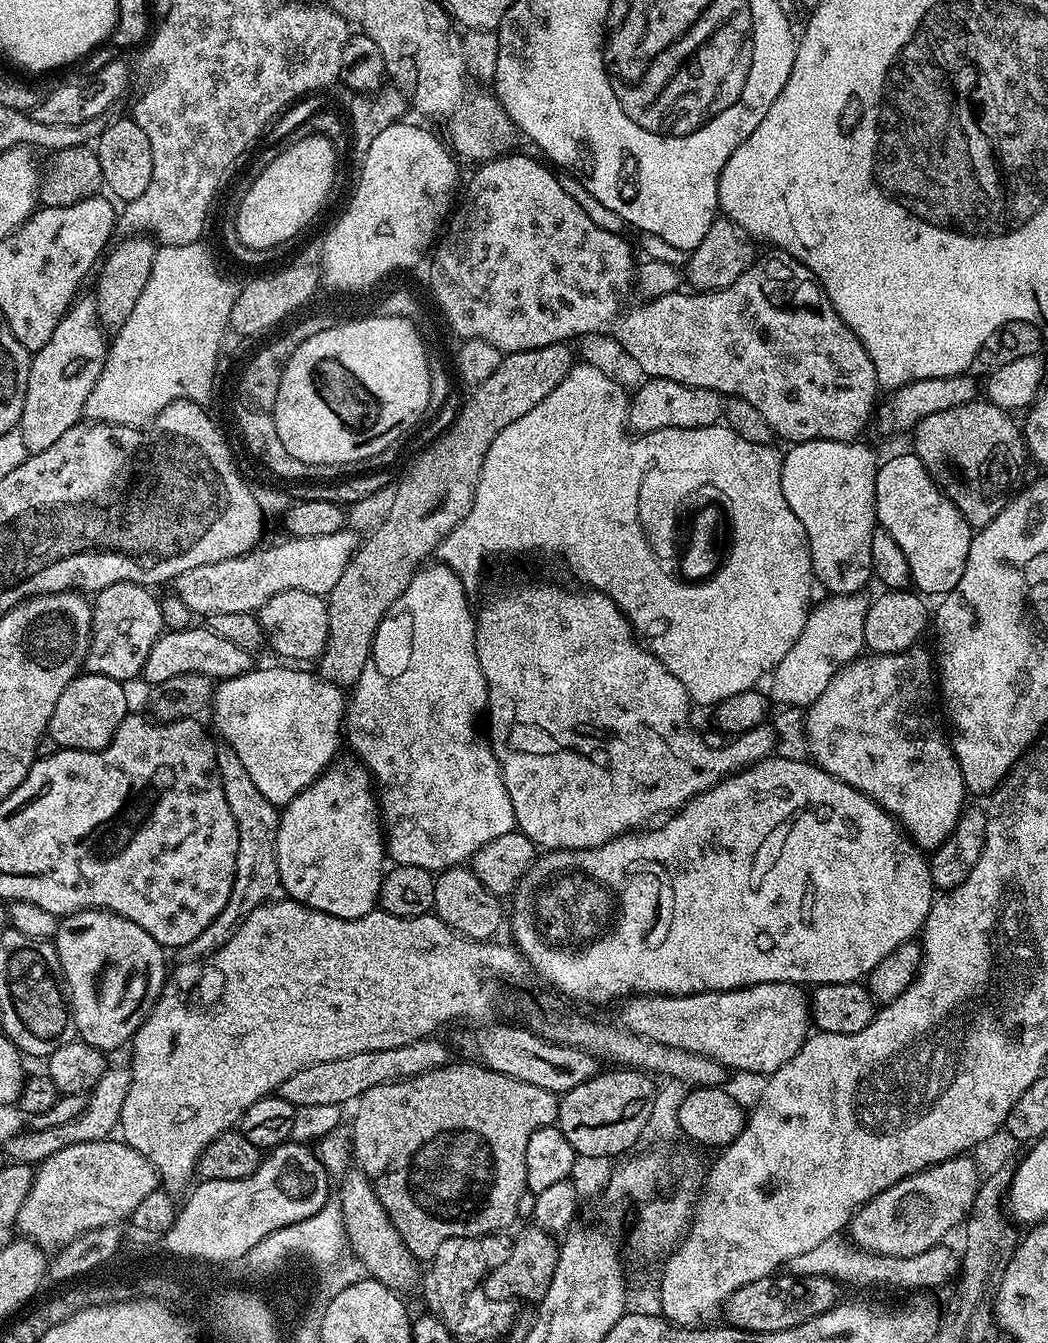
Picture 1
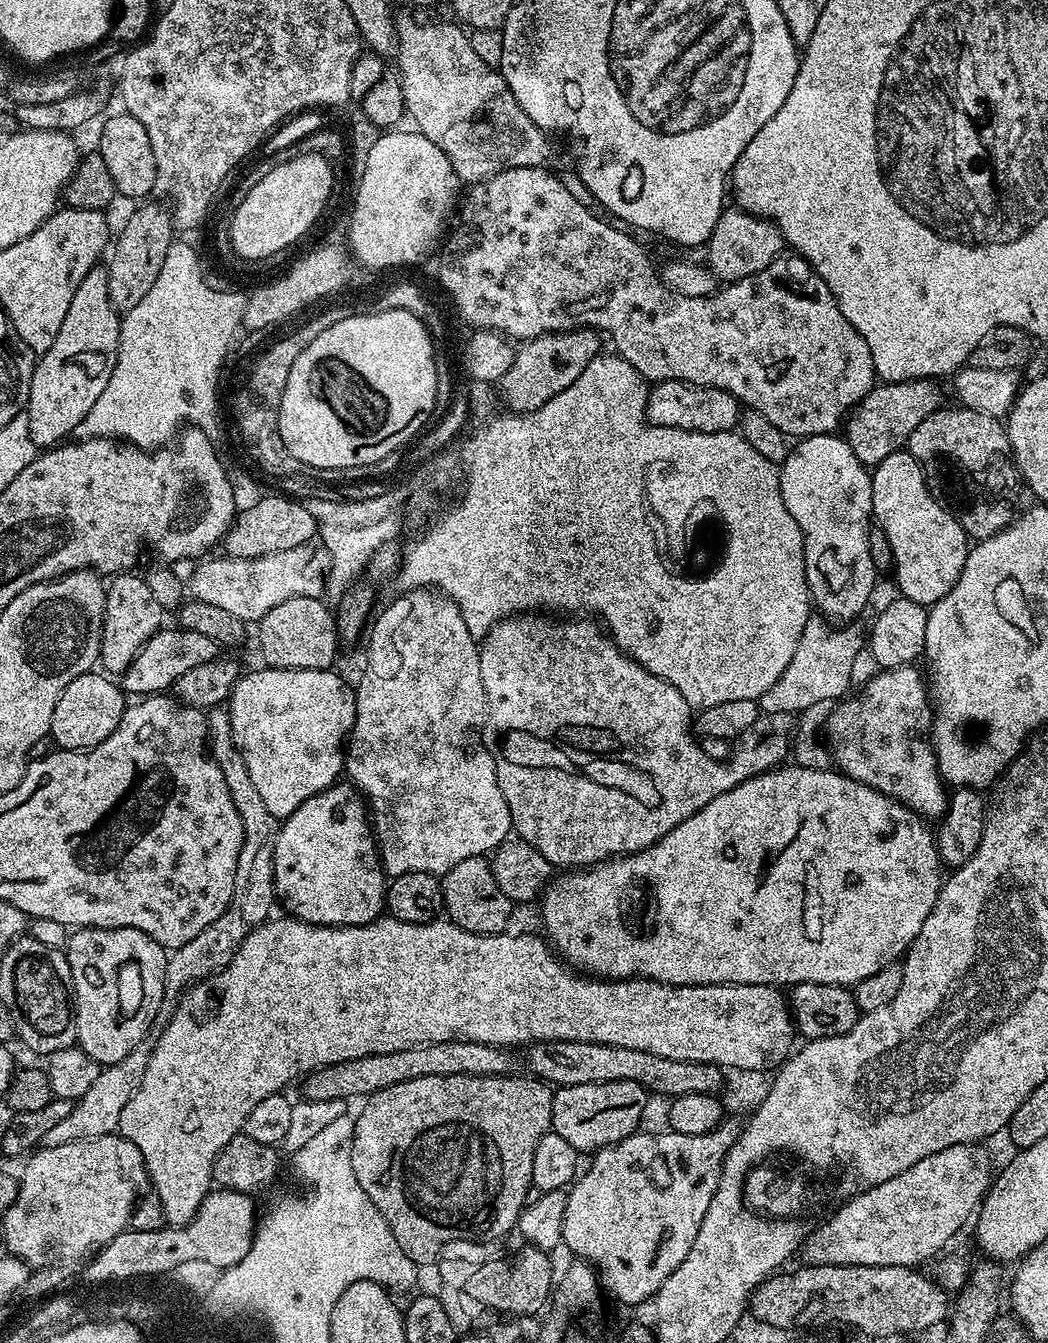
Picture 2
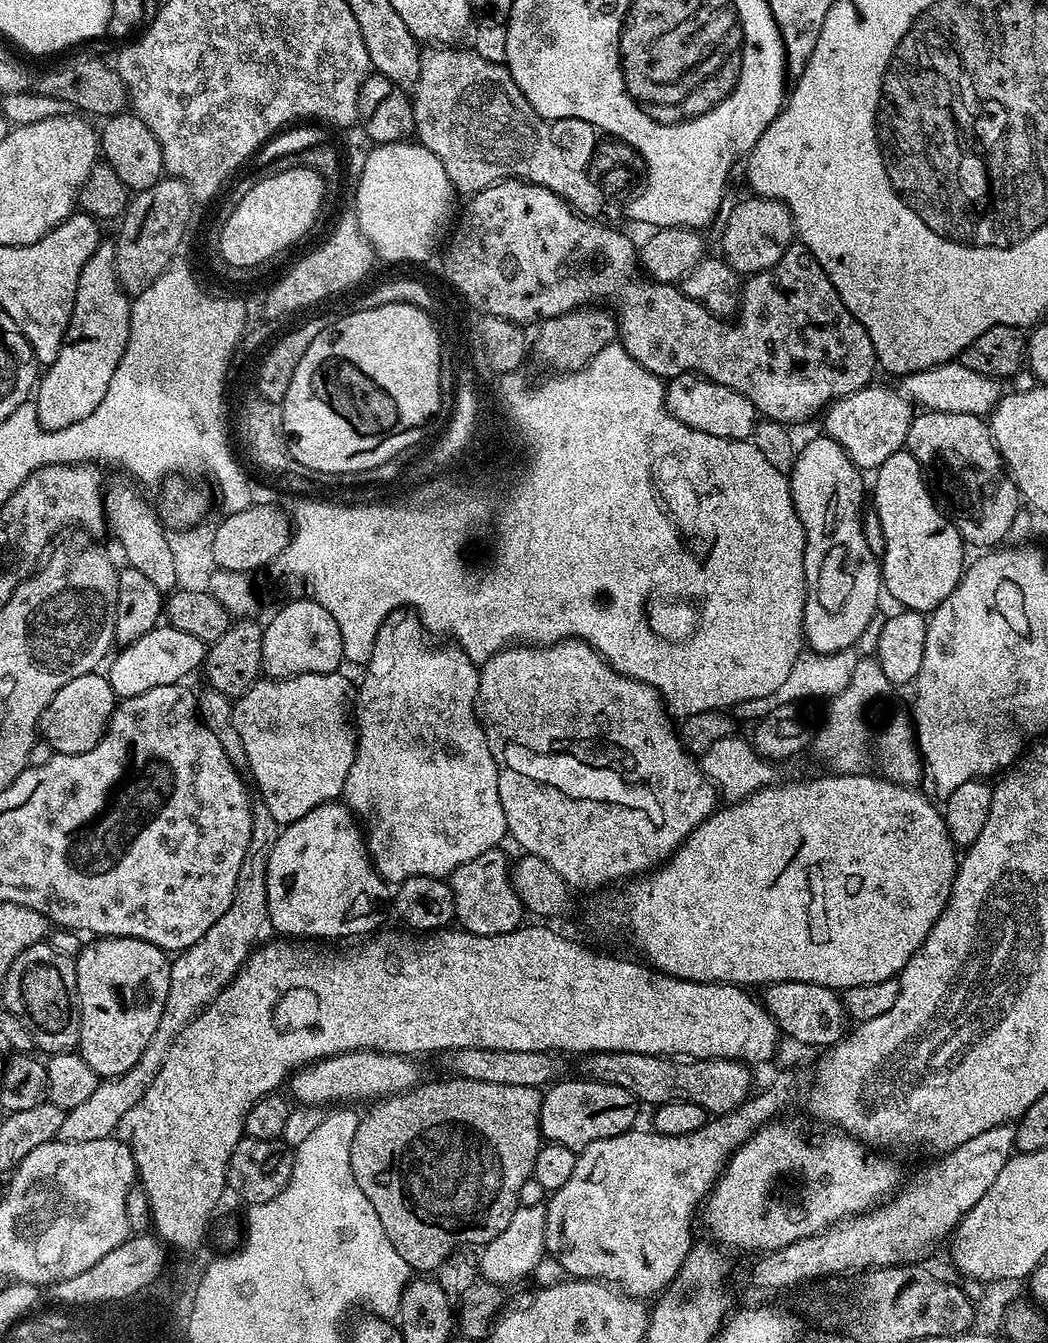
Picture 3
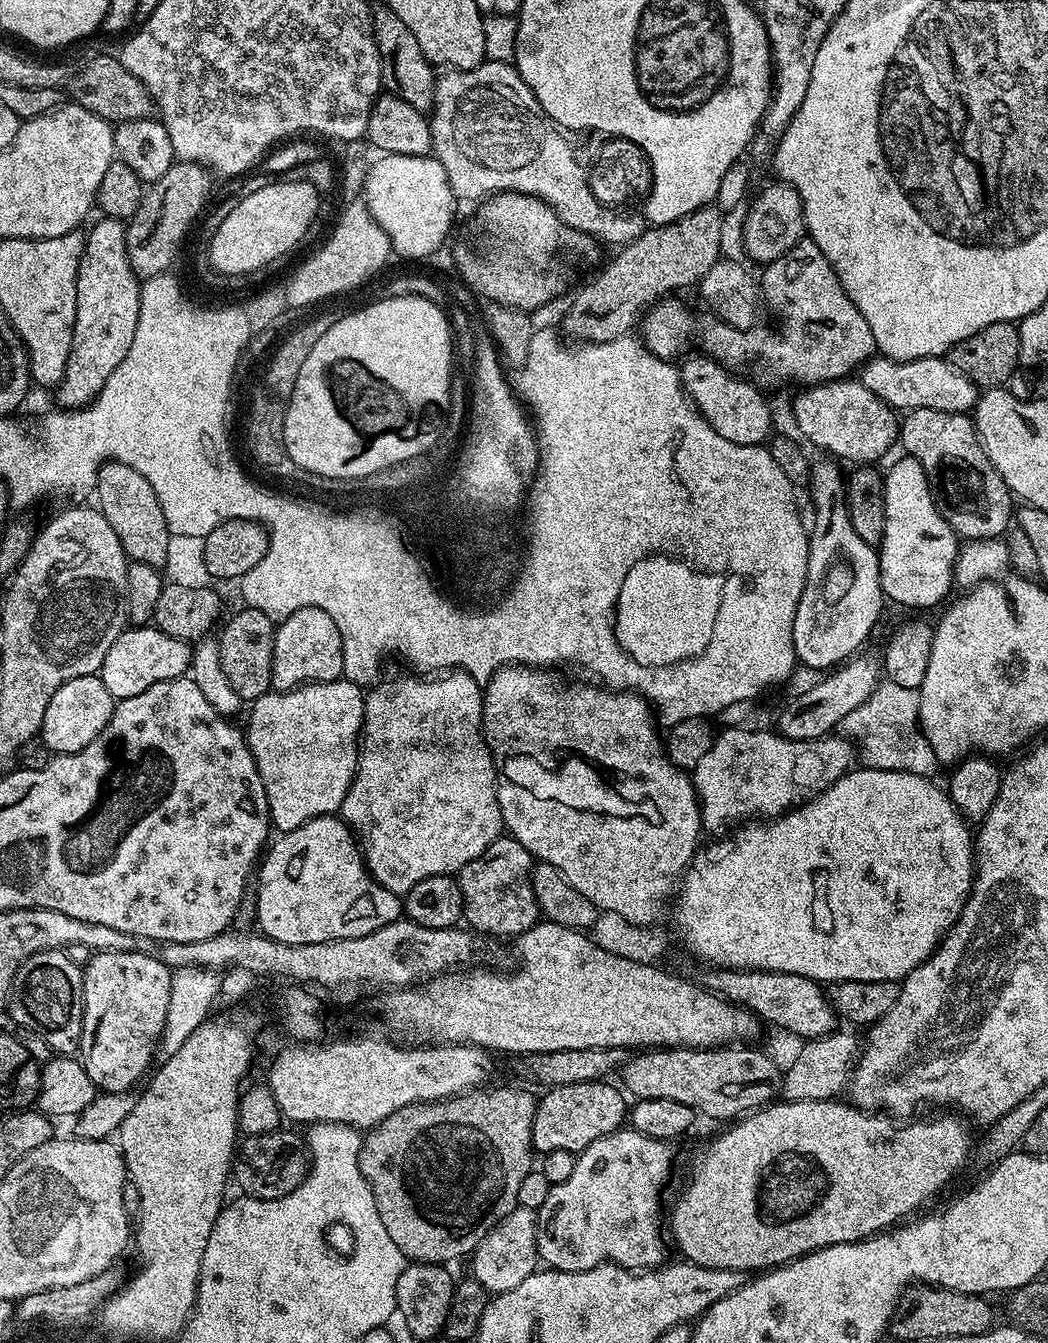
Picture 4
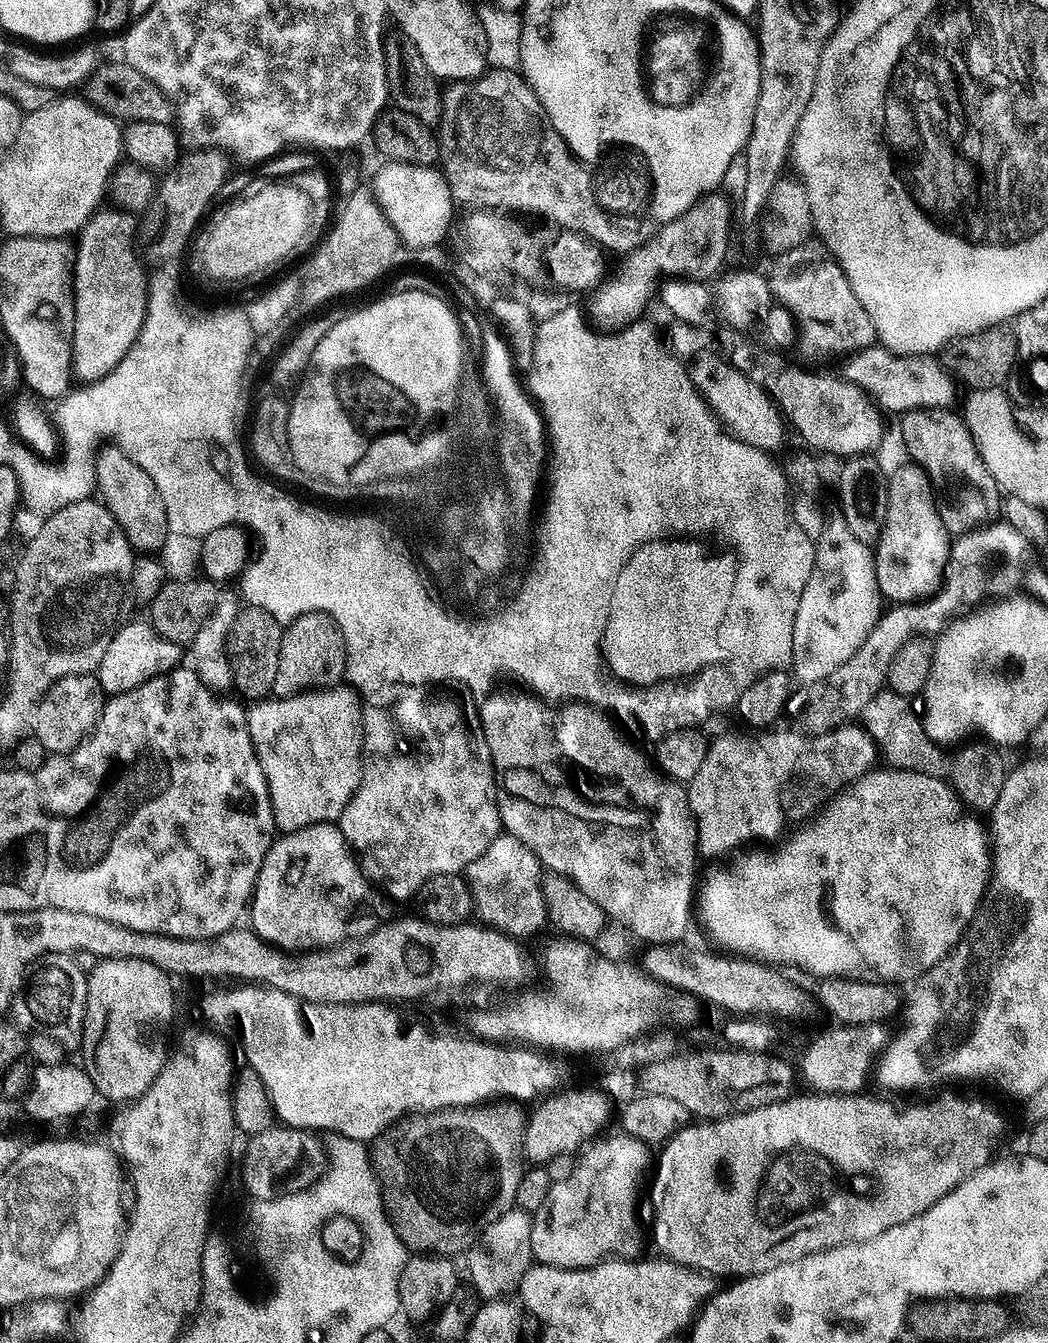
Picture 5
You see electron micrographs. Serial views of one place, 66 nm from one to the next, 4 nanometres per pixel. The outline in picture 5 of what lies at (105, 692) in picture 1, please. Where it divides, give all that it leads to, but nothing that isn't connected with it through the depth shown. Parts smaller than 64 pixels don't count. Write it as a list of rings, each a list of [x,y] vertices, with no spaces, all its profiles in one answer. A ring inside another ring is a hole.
[[[95,675],[64,676],[58,682],[54,682],[54,686],[50,686],[50,690],[40,699],[40,703],[35,705],[31,731],[38,738],[38,742],[46,746],[48,753],[72,752],[96,729],[105,699],[106,694]]]

